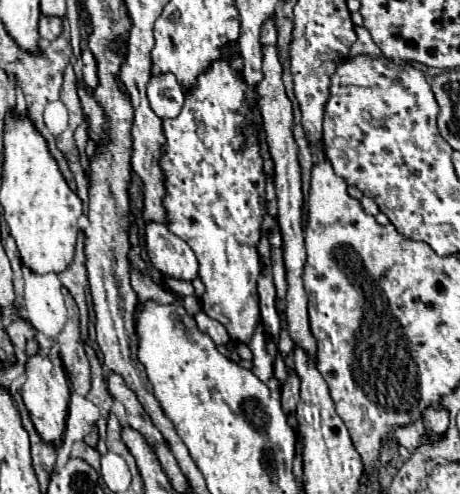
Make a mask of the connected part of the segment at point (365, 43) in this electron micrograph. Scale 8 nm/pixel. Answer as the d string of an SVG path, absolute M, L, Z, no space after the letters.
M355 27L355 33L357 33L357 41L355 41L353 49L351 49L351 57L355 57L357 53L365 53L365 55L371 55L371 57L381 55L379 47L375 45L371 33L365 27Z

